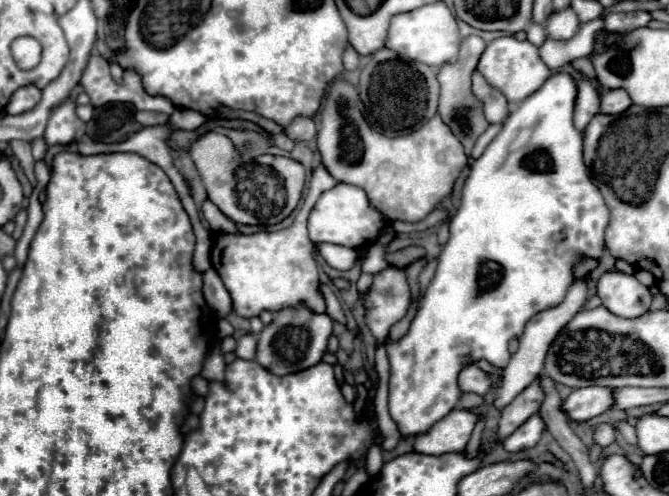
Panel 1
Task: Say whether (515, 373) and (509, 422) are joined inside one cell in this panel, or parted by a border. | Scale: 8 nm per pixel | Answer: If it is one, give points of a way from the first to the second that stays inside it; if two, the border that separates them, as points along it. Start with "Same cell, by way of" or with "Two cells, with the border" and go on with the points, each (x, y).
Two cells, with the border (500, 410), (505, 408), (505, 406), (508, 406), (521, 392), (523, 392), (523, 390), (525, 390), (525, 388), (528, 388), (539, 377)

